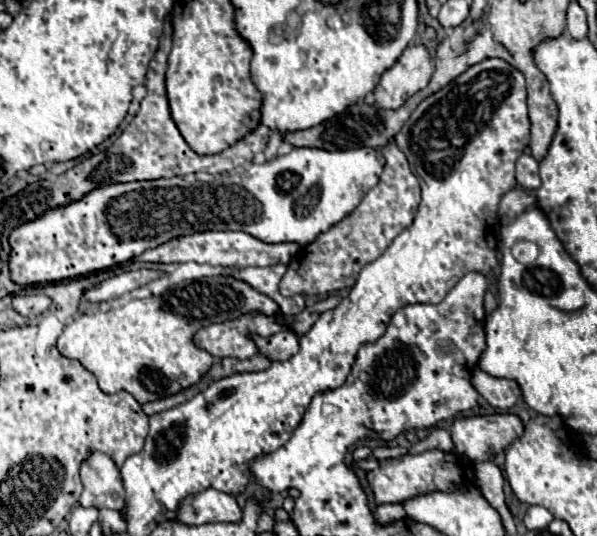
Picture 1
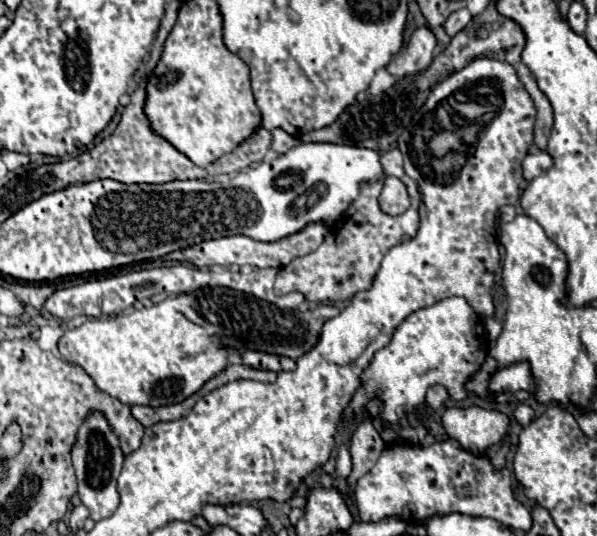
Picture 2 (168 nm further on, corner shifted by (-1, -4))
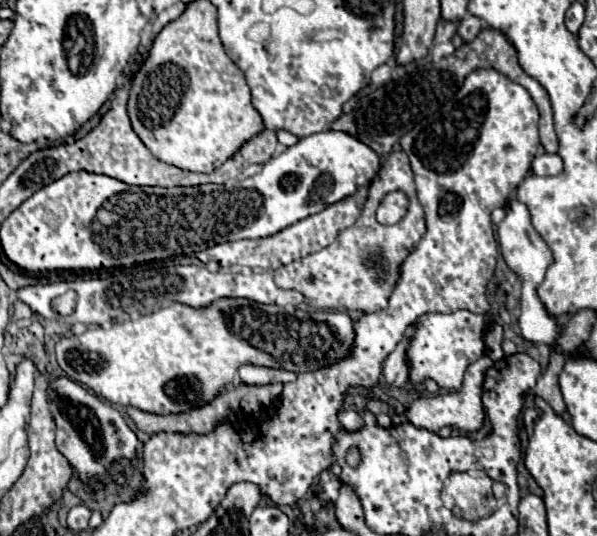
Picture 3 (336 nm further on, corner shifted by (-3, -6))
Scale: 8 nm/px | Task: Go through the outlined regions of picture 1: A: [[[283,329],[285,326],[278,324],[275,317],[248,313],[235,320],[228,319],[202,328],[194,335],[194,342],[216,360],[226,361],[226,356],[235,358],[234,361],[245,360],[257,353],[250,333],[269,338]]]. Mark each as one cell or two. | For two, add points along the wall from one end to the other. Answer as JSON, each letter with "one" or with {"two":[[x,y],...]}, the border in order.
{"A":"one"}

